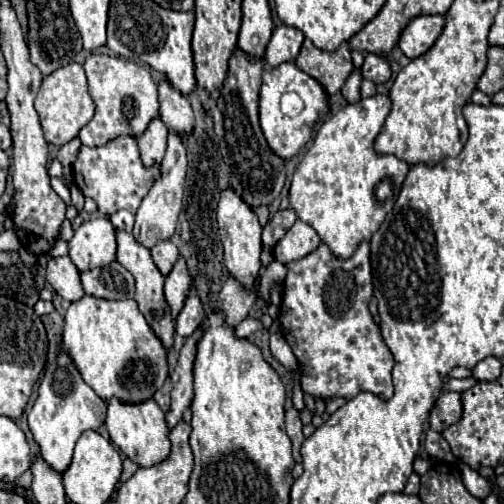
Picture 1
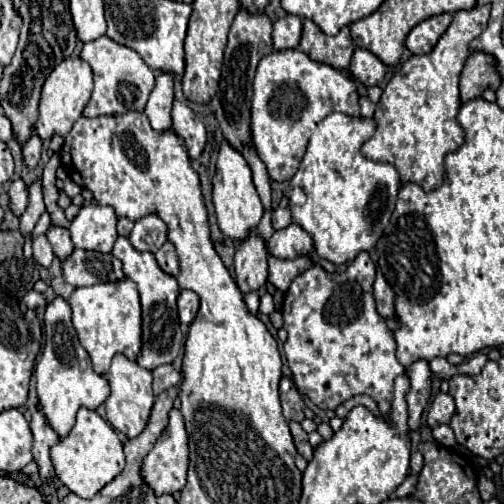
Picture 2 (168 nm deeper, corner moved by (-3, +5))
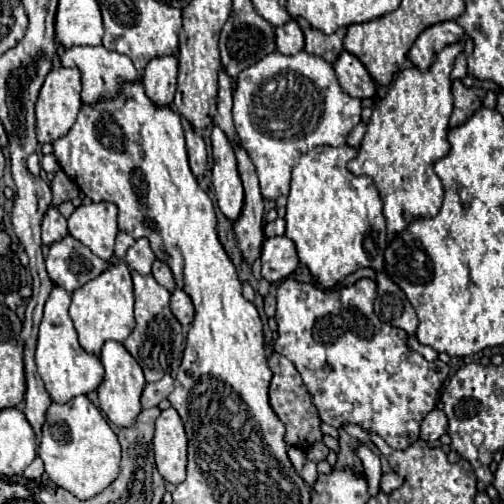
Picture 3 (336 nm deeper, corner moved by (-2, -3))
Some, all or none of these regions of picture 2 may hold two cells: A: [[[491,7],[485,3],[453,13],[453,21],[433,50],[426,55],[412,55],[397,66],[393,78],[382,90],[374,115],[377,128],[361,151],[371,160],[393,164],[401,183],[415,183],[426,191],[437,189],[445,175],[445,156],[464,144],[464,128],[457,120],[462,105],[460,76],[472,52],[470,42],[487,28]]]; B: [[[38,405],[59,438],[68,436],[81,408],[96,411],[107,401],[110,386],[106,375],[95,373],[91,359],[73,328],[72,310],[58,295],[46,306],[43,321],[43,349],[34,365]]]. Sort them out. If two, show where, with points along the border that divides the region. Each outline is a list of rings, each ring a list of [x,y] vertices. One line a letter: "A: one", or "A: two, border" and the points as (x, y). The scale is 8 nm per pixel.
A: one
B: one

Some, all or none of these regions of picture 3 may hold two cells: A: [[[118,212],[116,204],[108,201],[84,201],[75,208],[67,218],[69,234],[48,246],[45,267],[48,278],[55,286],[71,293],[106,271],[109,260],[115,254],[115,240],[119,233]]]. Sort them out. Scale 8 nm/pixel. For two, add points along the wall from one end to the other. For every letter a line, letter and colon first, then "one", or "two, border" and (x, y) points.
A: two, border (69, 233), (88, 248), (107, 263)

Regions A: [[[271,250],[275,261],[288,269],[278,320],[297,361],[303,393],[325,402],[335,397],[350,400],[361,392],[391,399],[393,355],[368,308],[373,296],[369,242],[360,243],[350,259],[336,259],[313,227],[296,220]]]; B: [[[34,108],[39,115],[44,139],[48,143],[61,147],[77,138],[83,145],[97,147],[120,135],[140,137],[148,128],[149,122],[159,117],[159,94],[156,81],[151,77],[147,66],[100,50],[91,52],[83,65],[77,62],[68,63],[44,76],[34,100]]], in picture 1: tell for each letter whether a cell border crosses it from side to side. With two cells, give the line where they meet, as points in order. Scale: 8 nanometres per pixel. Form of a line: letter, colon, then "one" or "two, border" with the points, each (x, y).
A: two, border (322, 243), (314, 250), (292, 260), (287, 265)
B: two, border (83, 65), (87, 91), (93, 102), (94, 112), (77, 132), (77, 138)

